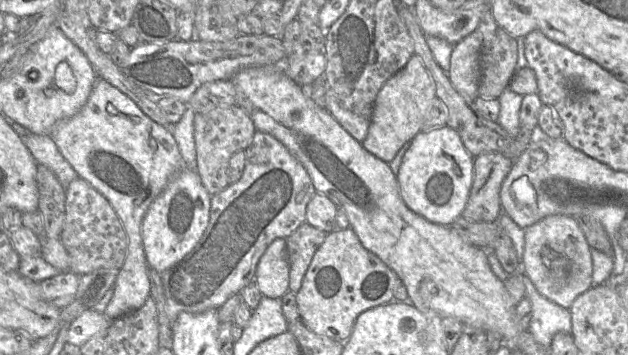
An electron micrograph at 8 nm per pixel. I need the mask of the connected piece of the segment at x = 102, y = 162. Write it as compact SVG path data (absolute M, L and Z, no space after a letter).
M98 77L82 109L73 117L58 123L51 135L62 156L77 175L86 180L111 204L127 235L128 249L122 268L113 285L114 293L104 315L114 321L141 308L150 296L149 266L144 253L141 228L143 218L152 202L163 192L175 176L185 168L183 158L171 127L165 127L147 117L128 96Z

